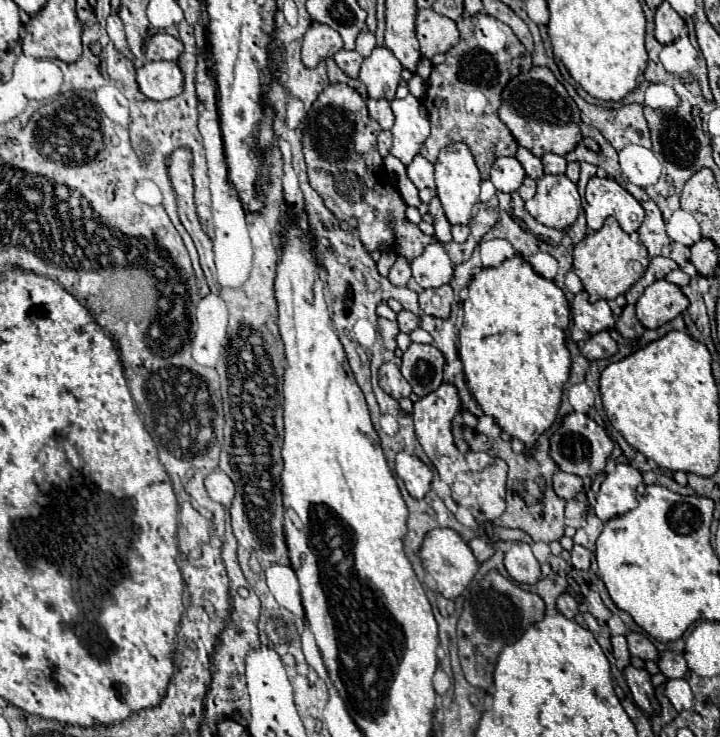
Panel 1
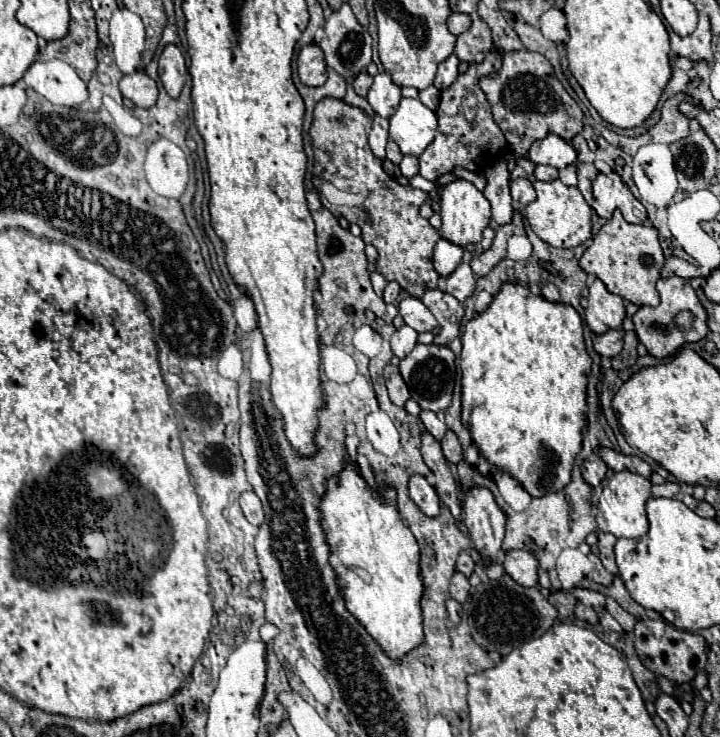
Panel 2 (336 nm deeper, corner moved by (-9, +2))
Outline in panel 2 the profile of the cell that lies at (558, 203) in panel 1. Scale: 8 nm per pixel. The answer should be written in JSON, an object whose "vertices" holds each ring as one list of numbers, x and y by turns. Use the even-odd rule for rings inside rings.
{"vertices":[[553,179,549,183,535,181,533,187,537,199,525,207,525,215,539,239,543,239,553,247,571,249,591,237,591,207,587,205,587,201,583,199,577,187,567,187,559,179]]}

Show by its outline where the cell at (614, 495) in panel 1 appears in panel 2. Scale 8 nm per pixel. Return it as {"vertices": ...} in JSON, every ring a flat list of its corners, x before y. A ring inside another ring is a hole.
{"vertices":[[621,471,615,473,607,479,607,485,603,487,603,493,597,503,597,531,601,533,611,533,617,539,637,539,649,531,647,523,647,513,645,513,645,503,651,497,651,481,633,473,633,471]]}

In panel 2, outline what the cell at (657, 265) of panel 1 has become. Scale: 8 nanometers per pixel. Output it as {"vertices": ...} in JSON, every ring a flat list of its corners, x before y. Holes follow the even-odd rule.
{"vertices":[[669,257,665,261,665,267,661,270,661,277,671,277,677,275,677,277,685,277,685,279,691,279,691,277,701,277,701,269,685,259,679,259,679,257]]}

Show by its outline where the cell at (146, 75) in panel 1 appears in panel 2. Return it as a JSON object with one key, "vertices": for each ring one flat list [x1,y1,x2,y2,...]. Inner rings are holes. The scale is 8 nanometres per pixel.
{"vertices":[[143,71,123,75,123,79,119,81,119,91,123,97,131,99,135,107,153,107,157,101,157,85]]}

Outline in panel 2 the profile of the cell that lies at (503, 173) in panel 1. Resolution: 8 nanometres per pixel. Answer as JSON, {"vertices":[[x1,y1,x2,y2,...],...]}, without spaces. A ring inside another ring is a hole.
{"vertices":[[547,135,545,139,539,139,529,149,529,159,537,165,551,165,551,167,567,167,575,165,577,161,577,149,573,143,561,139,559,135]]}

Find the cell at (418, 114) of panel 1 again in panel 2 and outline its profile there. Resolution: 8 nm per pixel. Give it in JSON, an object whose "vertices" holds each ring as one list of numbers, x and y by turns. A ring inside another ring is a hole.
{"vertices":[[401,99,395,115,389,119,391,127,389,127,389,137,399,145,403,155,413,155,419,157,427,145,433,143,435,133,437,133,437,117,431,109,427,109,419,99]]}

